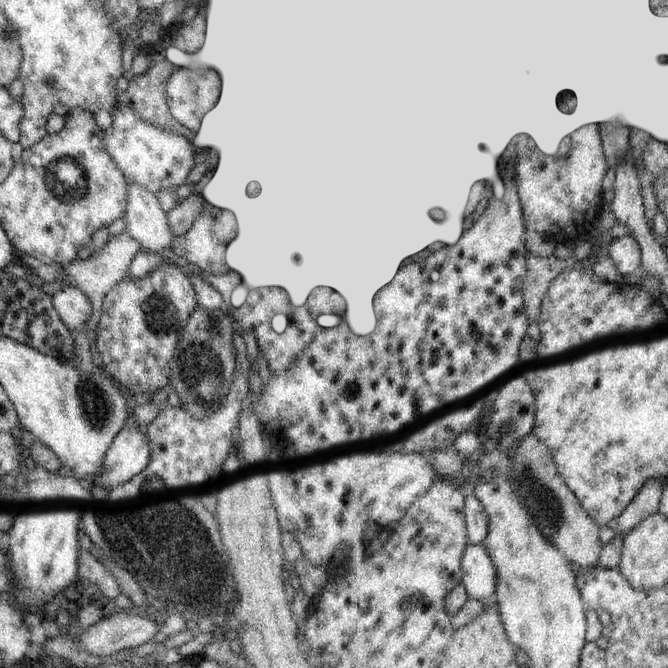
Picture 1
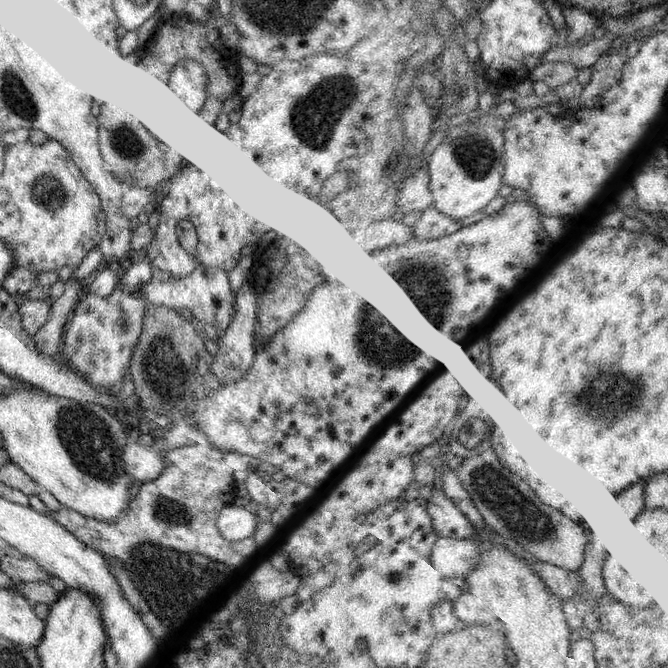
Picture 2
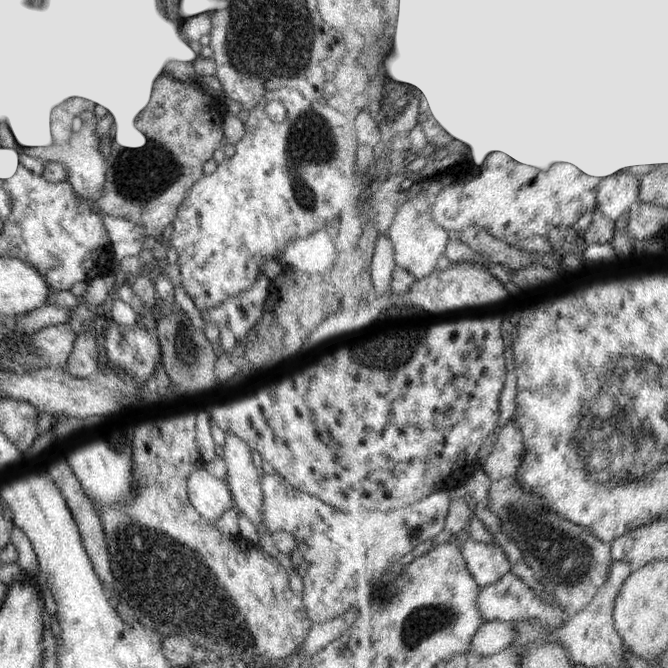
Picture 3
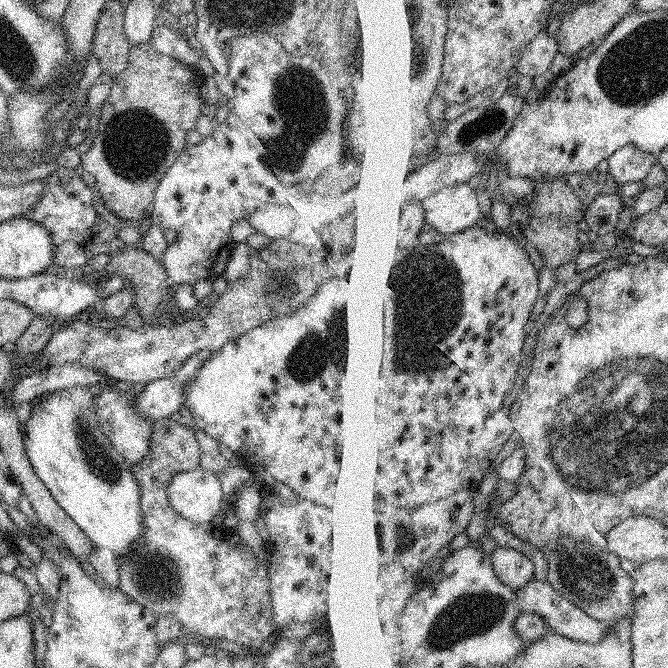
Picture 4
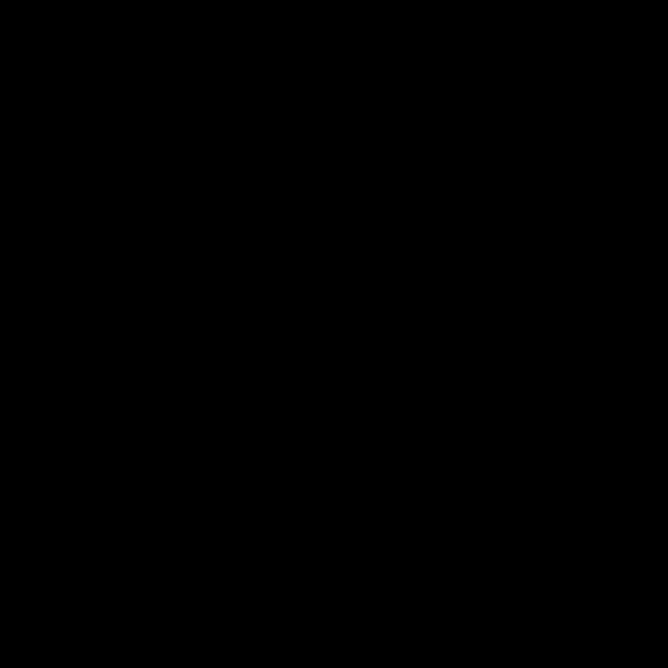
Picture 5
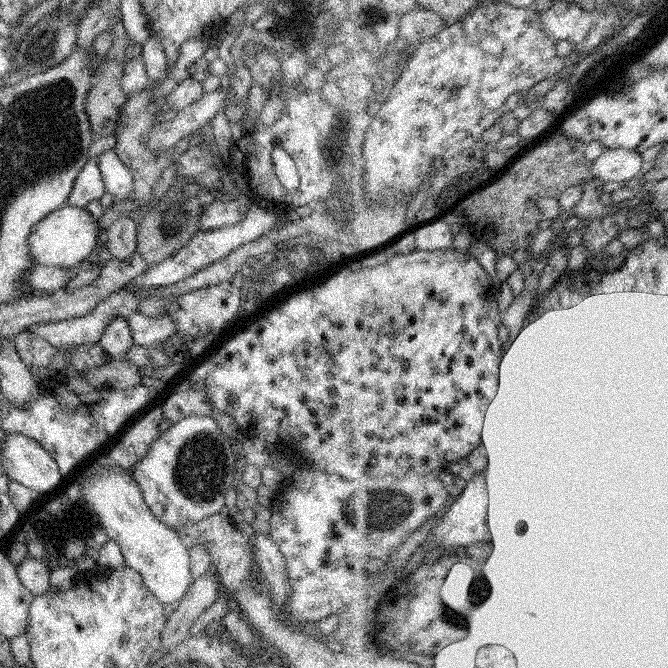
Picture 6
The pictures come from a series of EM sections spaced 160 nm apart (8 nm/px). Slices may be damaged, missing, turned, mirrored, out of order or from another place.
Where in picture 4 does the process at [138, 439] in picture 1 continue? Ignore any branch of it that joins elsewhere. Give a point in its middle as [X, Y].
[161, 400]

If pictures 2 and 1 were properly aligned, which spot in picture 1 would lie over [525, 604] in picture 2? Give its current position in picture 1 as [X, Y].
[548, 613]

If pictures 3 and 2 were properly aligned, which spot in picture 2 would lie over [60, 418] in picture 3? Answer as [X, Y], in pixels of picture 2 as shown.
[21, 411]

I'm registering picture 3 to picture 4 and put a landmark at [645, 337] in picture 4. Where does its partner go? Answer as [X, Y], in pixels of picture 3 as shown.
[629, 321]

